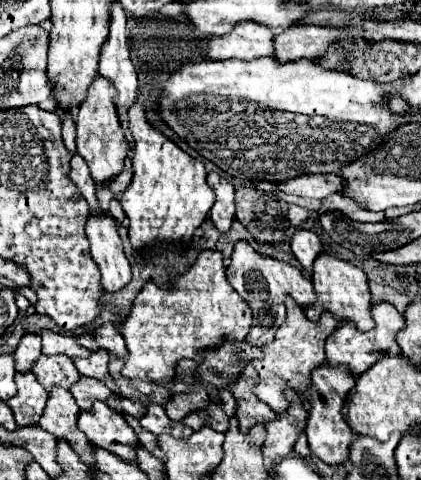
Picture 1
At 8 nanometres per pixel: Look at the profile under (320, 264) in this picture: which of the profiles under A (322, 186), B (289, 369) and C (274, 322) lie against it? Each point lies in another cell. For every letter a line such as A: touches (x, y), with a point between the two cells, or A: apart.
A: apart
B: touches (320, 316)
C: touches (314, 291)

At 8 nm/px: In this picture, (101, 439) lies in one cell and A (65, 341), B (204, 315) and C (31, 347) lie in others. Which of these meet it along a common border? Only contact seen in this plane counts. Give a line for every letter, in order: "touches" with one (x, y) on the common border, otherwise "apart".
A: apart
B: apart
C: apart

